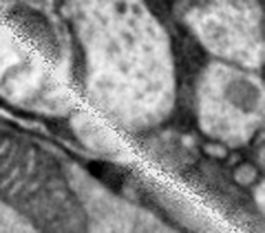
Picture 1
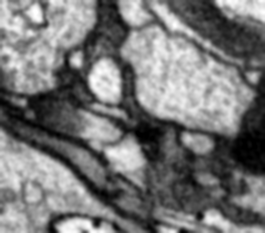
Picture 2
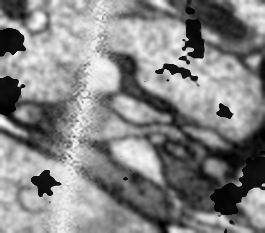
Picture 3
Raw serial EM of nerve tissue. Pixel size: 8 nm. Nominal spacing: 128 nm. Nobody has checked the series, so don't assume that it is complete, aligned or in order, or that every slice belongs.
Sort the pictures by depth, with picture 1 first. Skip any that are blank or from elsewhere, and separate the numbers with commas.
1, 3, 2

